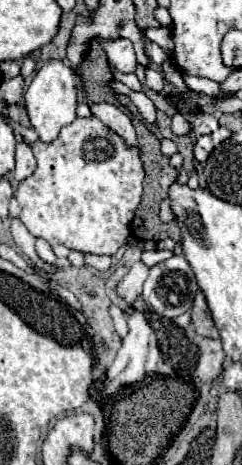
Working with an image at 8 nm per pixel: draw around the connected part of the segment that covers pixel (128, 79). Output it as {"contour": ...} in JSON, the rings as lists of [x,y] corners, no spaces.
{"contour":[[[111,71],[111,75],[117,79],[117,81],[121,81],[121,83],[125,83],[129,89],[133,89],[133,91],[141,91],[141,83],[139,83],[139,79],[137,79],[137,75],[135,73],[129,73],[129,75],[123,75],[123,73],[119,73],[119,71]]]}

